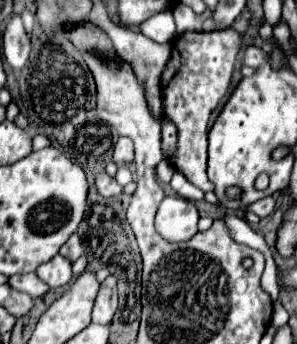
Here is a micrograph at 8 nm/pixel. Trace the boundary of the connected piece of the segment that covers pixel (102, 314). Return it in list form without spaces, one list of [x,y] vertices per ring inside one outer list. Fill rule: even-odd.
[[[109,276],[101,282],[99,294],[95,298],[93,322],[109,324],[115,312],[117,312],[117,280],[115,280],[115,276]]]

